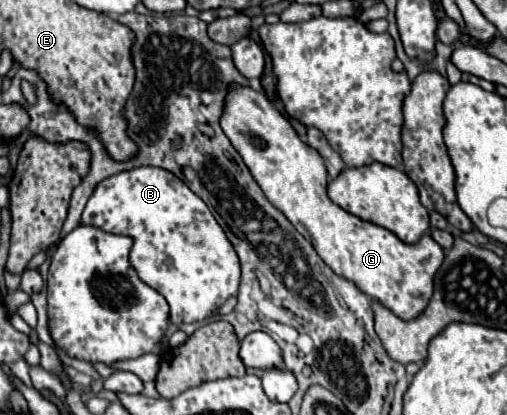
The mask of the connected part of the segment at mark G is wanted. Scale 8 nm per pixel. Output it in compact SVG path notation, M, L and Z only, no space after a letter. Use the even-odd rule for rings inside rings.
M227 86L219 122L267 200L285 214L299 234L307 238L309 232L313 248L335 274L355 282L361 292L379 300L403 320L423 312L433 294L433 276L443 262L443 248L429 234L417 244L405 244L387 228L363 222L333 204L325 190L323 158L301 142L289 120L277 112L263 92L249 86Z

